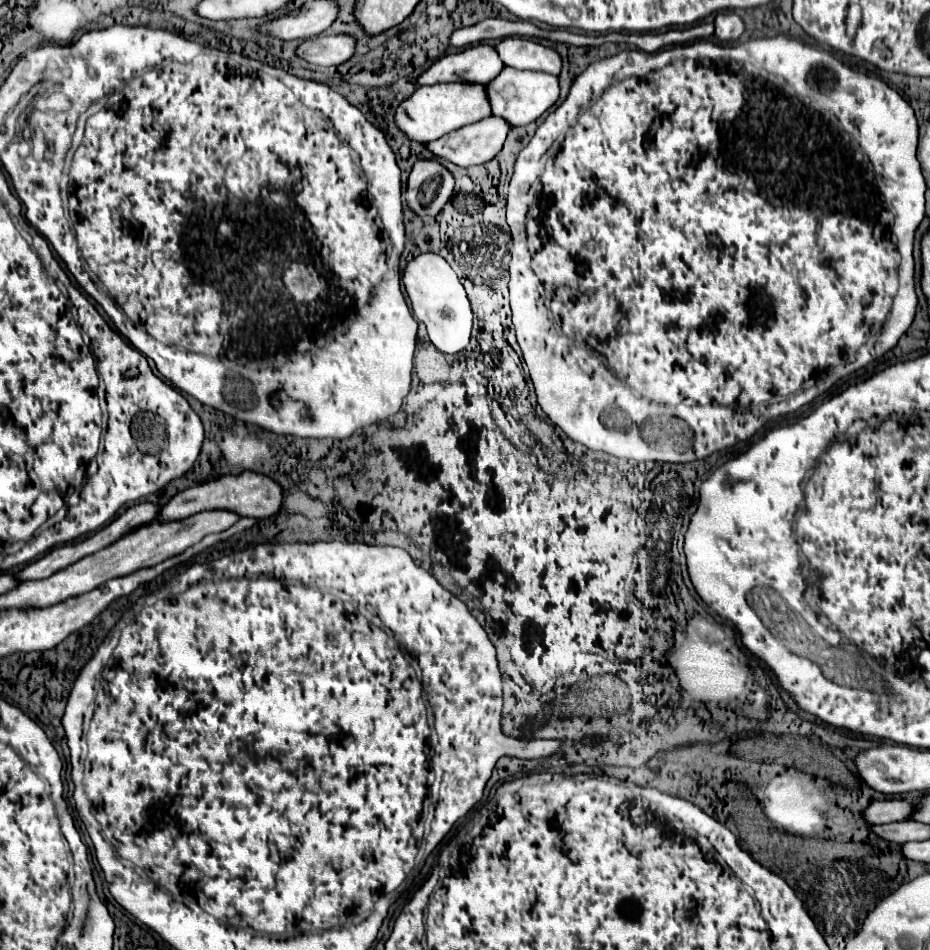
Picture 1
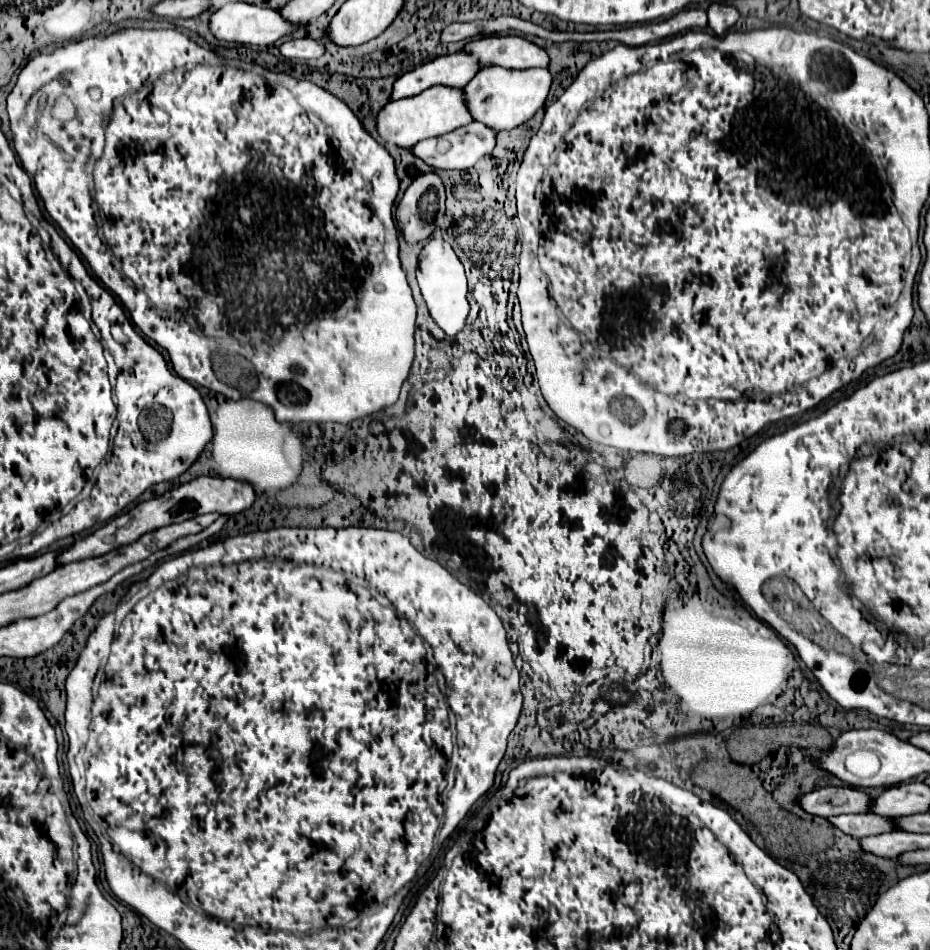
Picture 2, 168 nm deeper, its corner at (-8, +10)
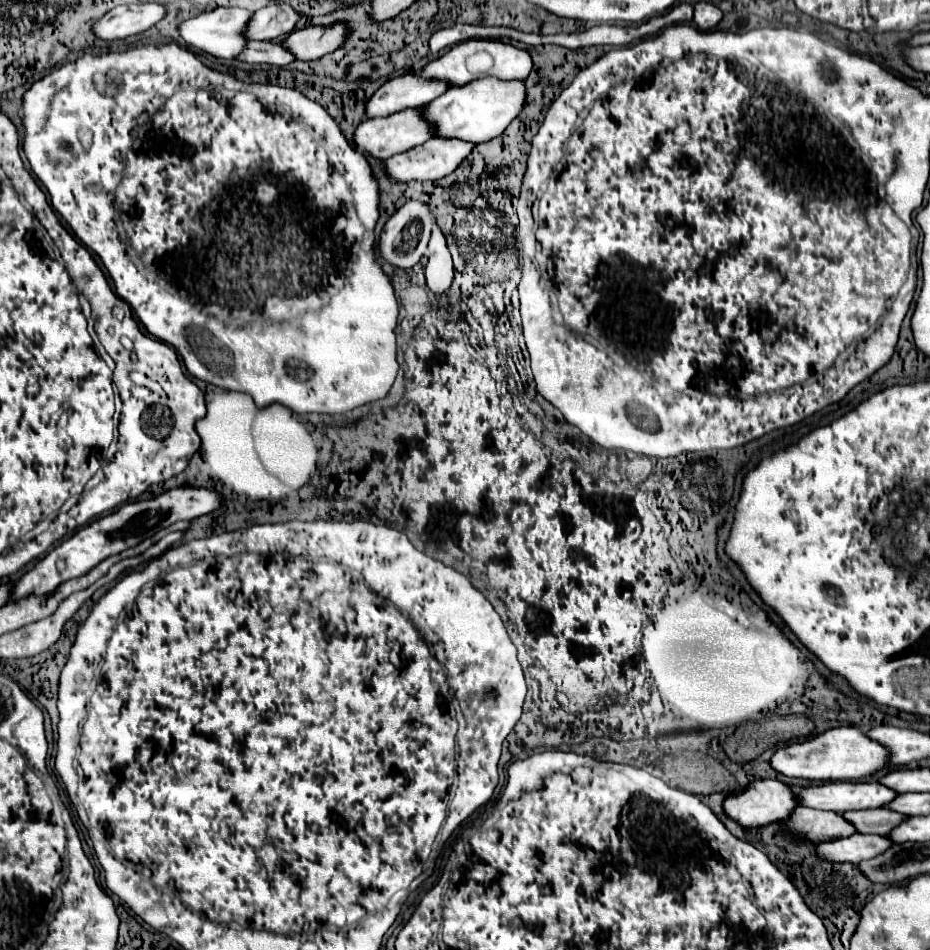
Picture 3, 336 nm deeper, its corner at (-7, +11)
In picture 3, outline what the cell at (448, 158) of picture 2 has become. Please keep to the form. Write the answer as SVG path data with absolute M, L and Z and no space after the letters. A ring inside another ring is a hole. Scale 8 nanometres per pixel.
M429 139L411 151L399 153L383 161L383 171L393 183L435 181L457 169L457 165L473 151L475 145L465 141Z

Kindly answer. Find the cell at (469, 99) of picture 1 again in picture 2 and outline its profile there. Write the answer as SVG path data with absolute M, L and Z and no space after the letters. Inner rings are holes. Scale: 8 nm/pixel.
M430 86L422 94L388 102L378 114L378 136L386 144L390 142L402 148L412 148L420 140L442 136L444 132L452 132L460 126L466 126L468 122L472 122L472 114L464 98L464 88Z

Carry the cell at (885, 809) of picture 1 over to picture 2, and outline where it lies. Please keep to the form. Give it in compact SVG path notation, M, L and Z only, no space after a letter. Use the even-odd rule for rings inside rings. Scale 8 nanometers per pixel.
M850 786L818 788L800 798L800 804L808 814L824 816L824 818L840 816L840 814L862 814L870 810L872 802L874 796Z

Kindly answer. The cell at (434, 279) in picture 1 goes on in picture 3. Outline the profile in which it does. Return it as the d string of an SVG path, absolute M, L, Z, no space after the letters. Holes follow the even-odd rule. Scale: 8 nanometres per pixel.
M435 225L431 231L431 241L429 241L429 263L425 267L425 279L429 289L435 295L443 295L451 281L453 281L453 261L451 253L447 249L445 237L441 229Z

